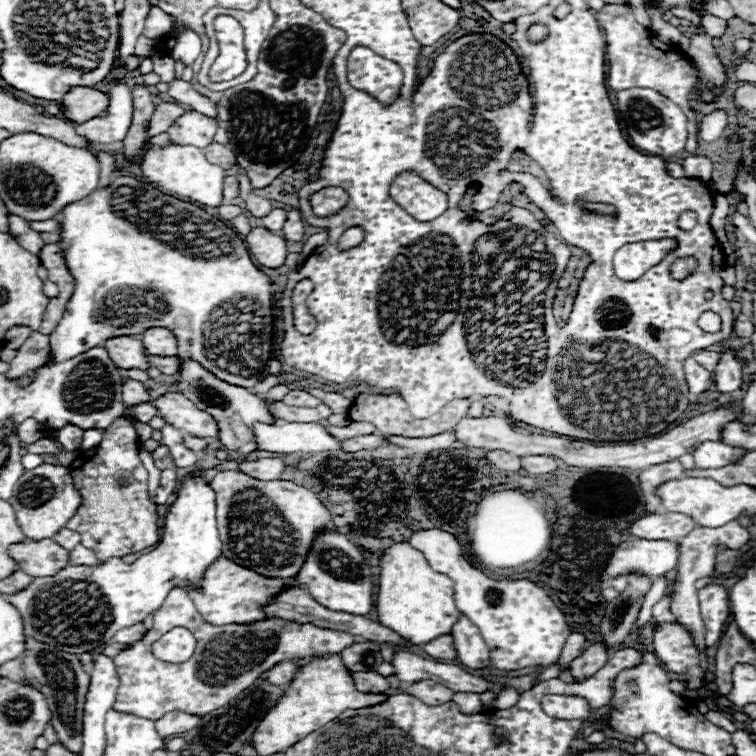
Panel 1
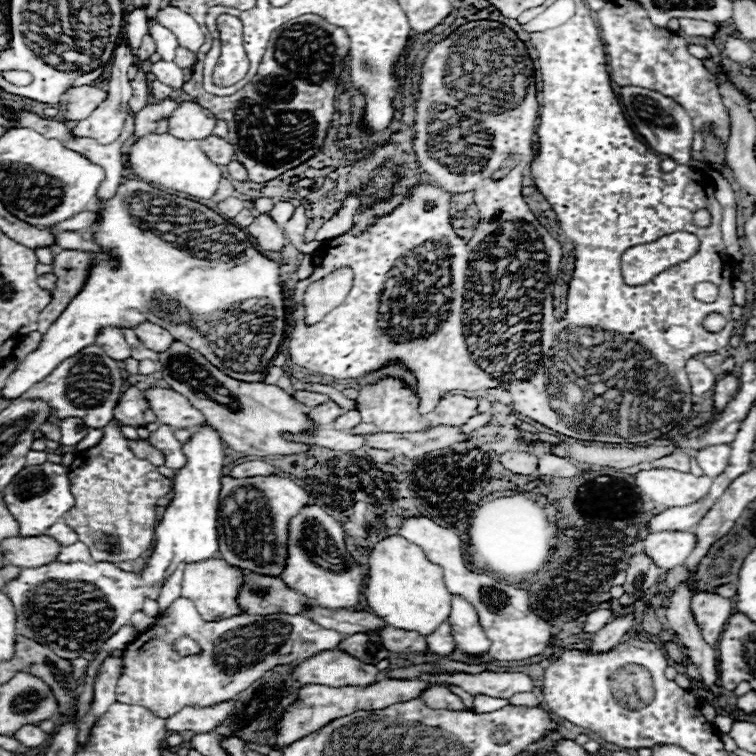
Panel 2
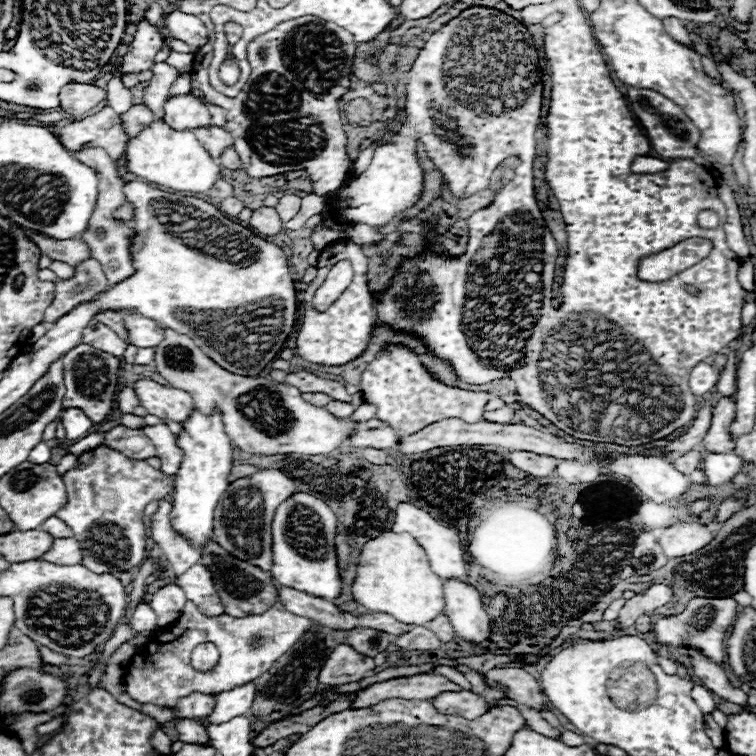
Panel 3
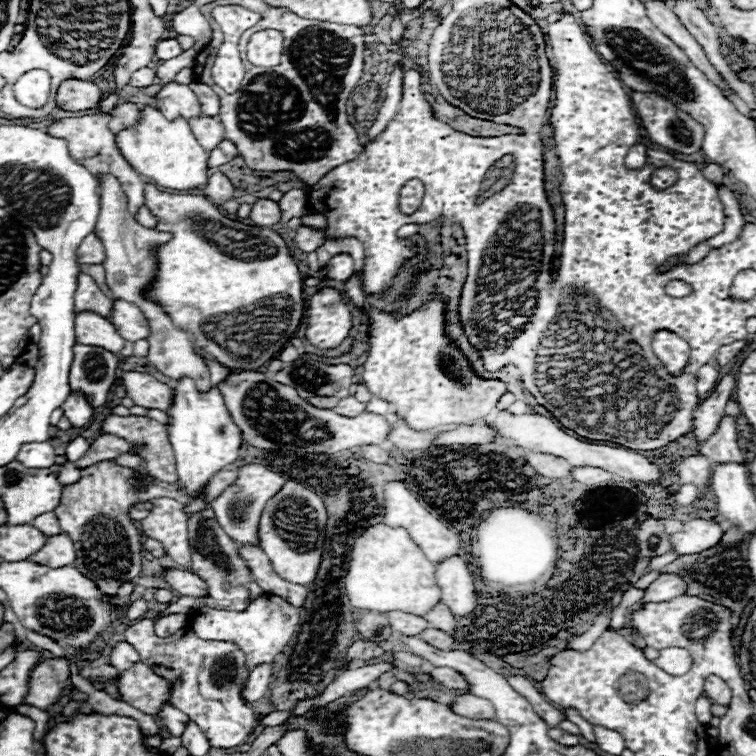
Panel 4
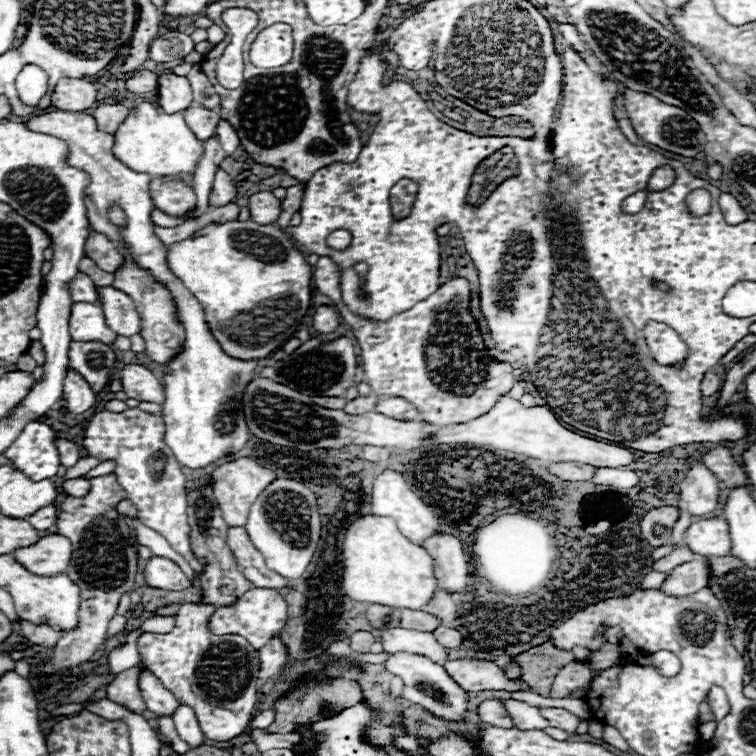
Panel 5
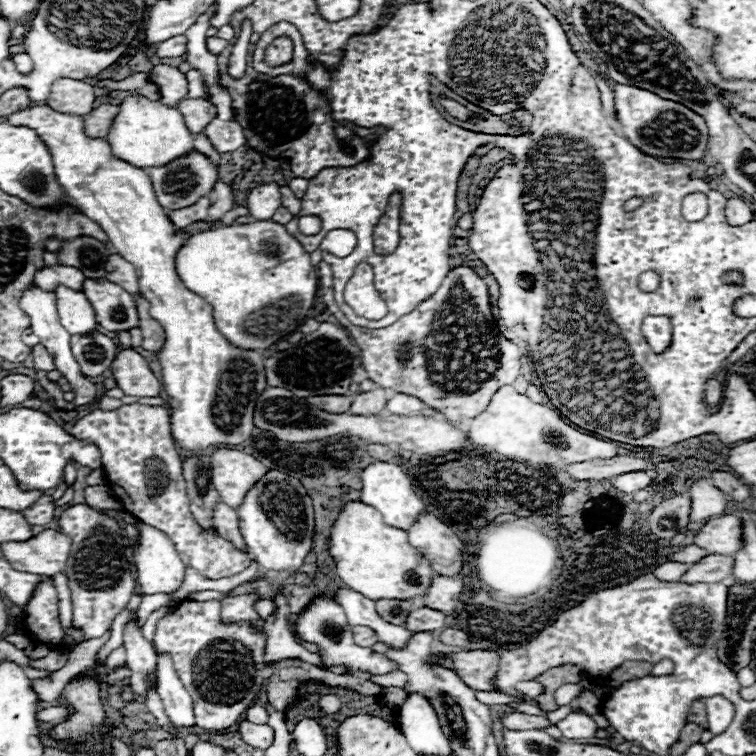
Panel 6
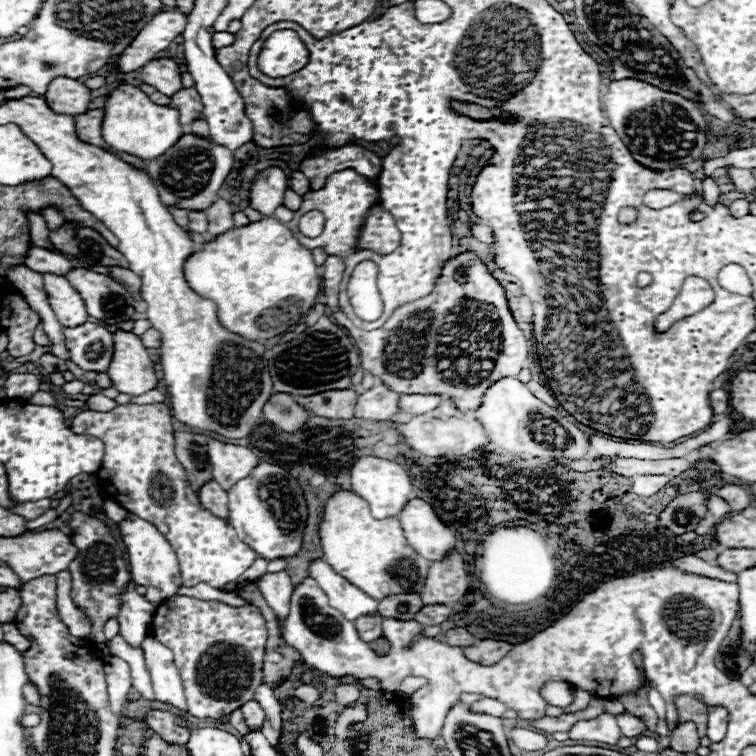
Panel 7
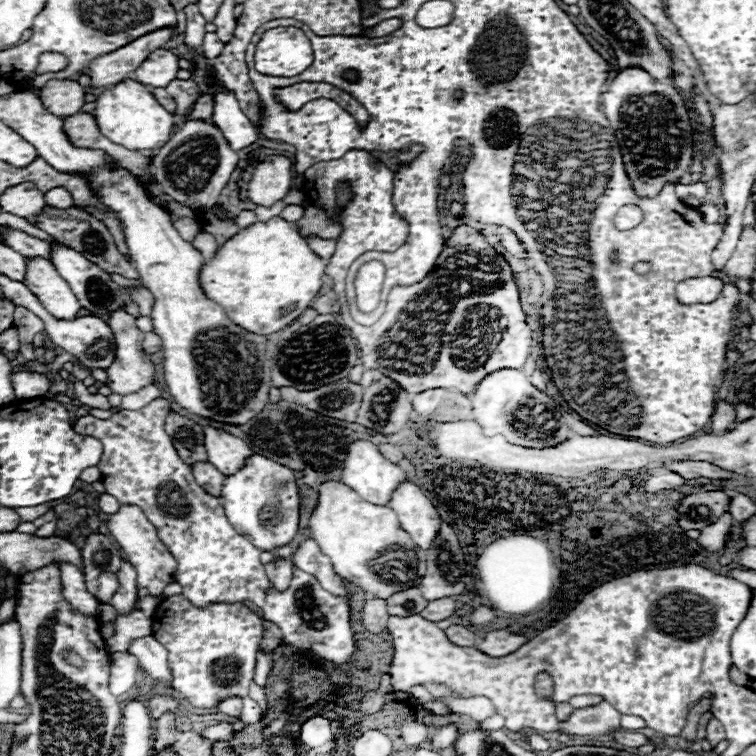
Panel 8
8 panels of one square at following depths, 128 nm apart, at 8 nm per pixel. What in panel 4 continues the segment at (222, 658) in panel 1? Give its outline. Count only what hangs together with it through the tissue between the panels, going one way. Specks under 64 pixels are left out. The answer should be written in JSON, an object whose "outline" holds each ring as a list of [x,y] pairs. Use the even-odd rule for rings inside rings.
{"outline":[[[262,594],[254,598],[244,612],[200,608],[188,616],[188,622],[192,624],[192,630],[198,638],[236,642],[246,654],[248,668],[254,668],[260,662],[272,662],[272,658],[280,654],[280,650],[288,644],[294,630],[298,628],[298,610],[292,604],[284,602],[284,598],[276,598],[274,594]],[[136,662],[132,668],[120,672],[118,680],[120,696],[144,714],[158,714],[162,702],[170,698],[166,682],[142,662]]]}

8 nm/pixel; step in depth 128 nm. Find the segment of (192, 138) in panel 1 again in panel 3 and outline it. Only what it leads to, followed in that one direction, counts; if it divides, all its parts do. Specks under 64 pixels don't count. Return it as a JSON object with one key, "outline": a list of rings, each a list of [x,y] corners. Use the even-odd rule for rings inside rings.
{"outline":[[[170,94],[164,102],[164,120],[174,130],[192,130],[198,126],[210,126],[210,112],[206,104],[192,94]]]}

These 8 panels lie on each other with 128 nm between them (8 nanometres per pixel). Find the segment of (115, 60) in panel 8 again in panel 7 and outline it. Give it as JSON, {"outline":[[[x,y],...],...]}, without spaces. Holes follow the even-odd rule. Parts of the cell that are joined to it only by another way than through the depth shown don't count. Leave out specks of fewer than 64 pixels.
{"outline":[[[178,8],[156,14],[156,18],[152,18],[152,22],[148,22],[148,26],[144,26],[144,30],[140,30],[140,34],[124,50],[124,54],[116,56],[112,66],[124,74],[142,68],[160,50],[168,48],[170,42],[178,34],[184,32],[186,24],[188,24],[188,18]]]}

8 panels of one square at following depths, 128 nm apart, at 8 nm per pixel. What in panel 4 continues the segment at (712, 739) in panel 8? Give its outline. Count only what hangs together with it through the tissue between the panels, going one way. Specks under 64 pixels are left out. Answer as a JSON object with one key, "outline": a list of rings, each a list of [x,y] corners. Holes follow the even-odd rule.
{"outline":[[[708,676],[704,682],[704,694],[712,700],[712,704],[720,704],[720,706],[728,706],[732,692],[728,688],[728,684],[718,678],[718,676]]]}

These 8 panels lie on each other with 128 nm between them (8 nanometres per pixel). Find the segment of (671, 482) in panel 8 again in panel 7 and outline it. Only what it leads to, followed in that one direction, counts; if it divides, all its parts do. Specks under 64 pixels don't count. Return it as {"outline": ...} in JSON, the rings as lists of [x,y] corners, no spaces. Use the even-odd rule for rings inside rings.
{"outline":[[[638,476],[632,482],[632,490],[638,496],[652,496],[670,482],[670,476]]]}

